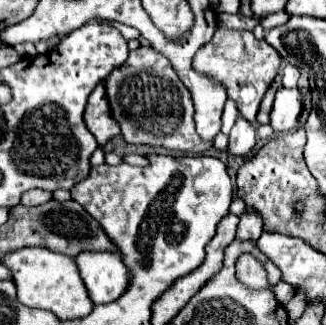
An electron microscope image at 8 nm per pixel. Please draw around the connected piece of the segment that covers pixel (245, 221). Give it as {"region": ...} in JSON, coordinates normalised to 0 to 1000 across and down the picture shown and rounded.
{"region":[[[748,655],[736,668],[730,686],[730,711],[724,711],[724,735],[736,742],[785,742],[804,723],[804,692],[798,692],[798,668],[785,668],[785,655]]]}

